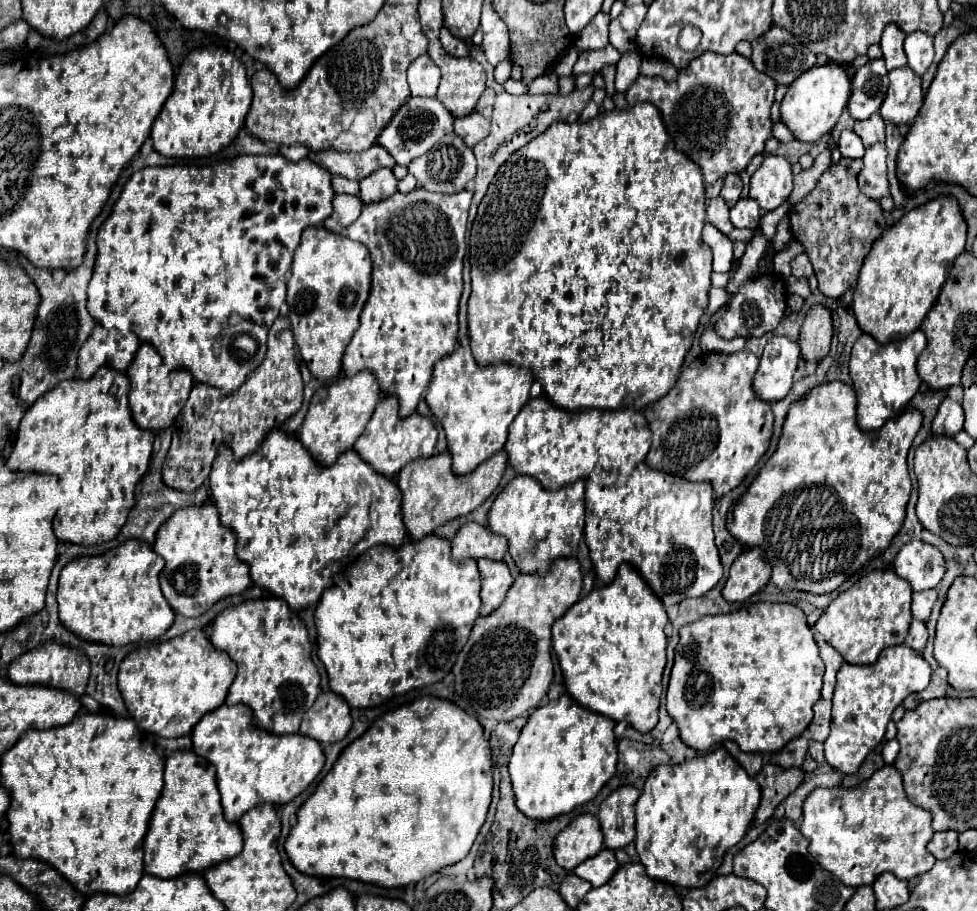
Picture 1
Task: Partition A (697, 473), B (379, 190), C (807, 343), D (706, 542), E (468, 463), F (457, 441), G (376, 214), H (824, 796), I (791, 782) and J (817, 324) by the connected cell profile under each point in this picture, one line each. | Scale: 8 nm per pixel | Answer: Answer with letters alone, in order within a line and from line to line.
A
B
C J
D
E F
G
H
I

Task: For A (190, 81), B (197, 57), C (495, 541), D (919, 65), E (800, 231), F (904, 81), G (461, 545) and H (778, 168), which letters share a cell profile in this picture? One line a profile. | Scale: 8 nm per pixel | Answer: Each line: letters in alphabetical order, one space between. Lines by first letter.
A B
C G
D
E
F
H

